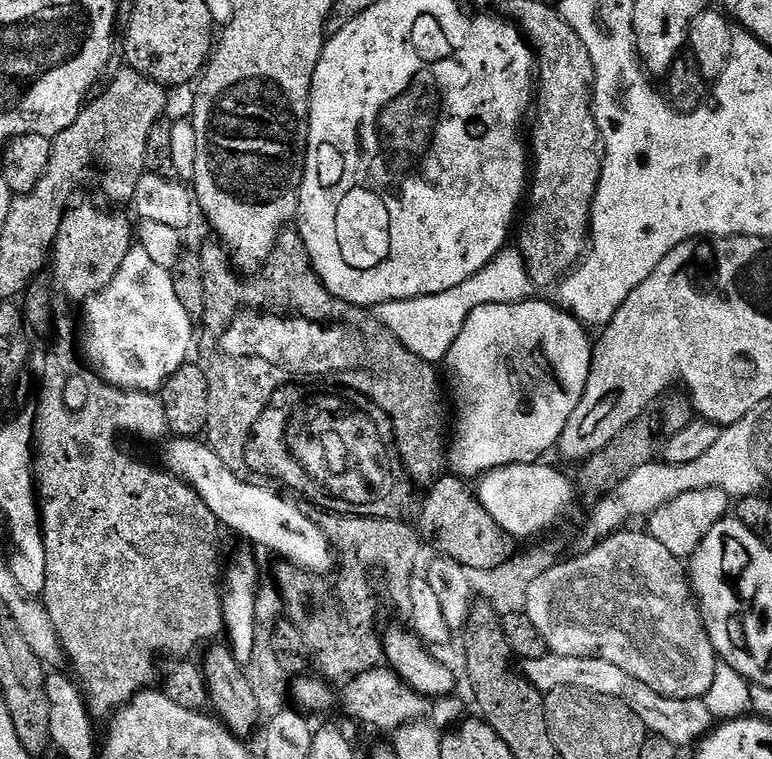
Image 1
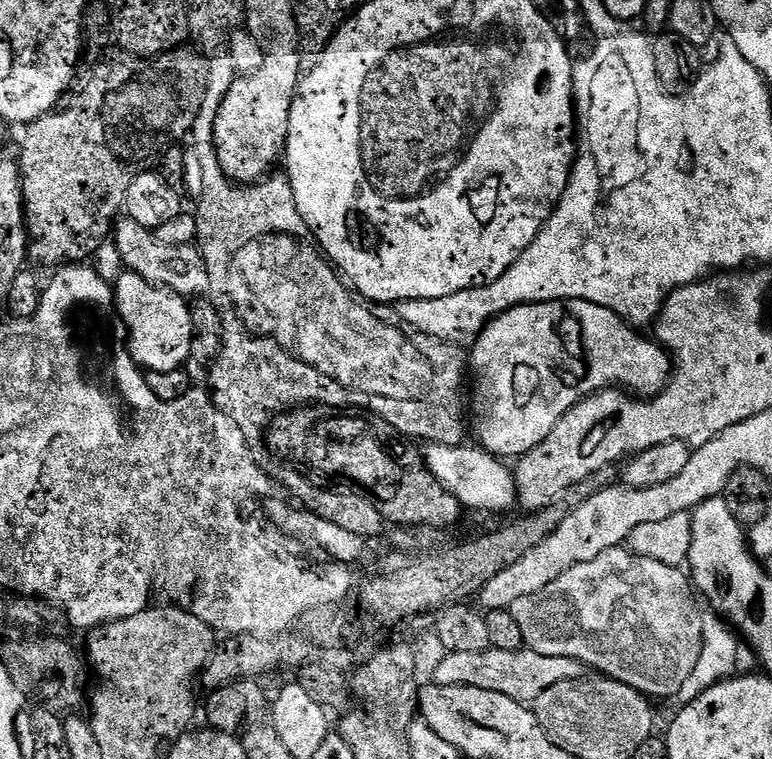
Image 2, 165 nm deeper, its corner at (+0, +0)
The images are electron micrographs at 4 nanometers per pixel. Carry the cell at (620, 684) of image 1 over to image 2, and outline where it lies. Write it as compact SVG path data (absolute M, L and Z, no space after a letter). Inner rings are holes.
M492 646L480 653L447 653L442 658L434 677L438 686L478 686L478 690L494 690L494 694L506 694L521 702L534 702L550 686L558 682L583 680L586 676L586 665L574 658L554 658L538 654L531 650L511 652L508 648Z

